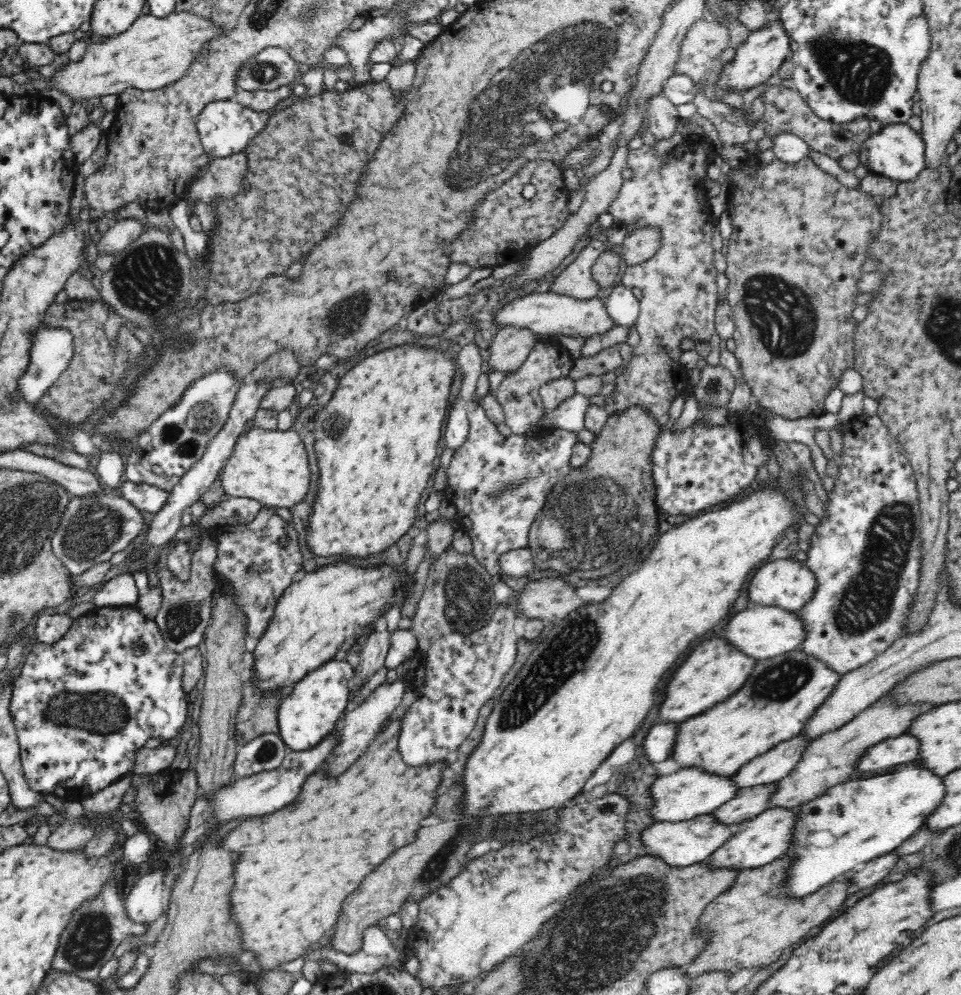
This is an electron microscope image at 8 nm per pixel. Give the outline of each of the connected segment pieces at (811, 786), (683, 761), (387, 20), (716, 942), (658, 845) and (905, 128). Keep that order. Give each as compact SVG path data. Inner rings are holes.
M880 698L875 704L860 712L854 720L847 722L838 730L827 732L809 742L802 756L798 758L795 768L776 783L776 792L770 794L768 808L796 809L801 804L818 798L825 790L849 780L856 774L856 760L866 752L866 748L888 738L904 735L910 722L924 712L931 710L930 704L924 706L904 706L893 708L889 698Z
M798 650L760 660L734 696L678 726L674 752L668 759L678 763L679 770L698 768L711 776L731 778L743 764L800 735L806 720L828 699L840 680L841 676L820 660Z
M374 14L374 18L365 21L364 26L358 30L348 29L340 32L332 46L338 47L346 53L351 68L355 71L357 84L366 83L370 78L370 64L368 54L383 38L397 34L403 30L404 19L400 15Z
M780 857L773 863L755 868L749 871L740 871L734 880L734 884L726 892L706 905L706 909L698 919L698 924L694 926L694 937L704 939L704 948L700 950L698 956L691 960L687 965L681 968L686 977L693 979L704 973L726 971L730 974L738 972L743 968L762 968L772 962L776 962L782 950L800 943L800 940L806 938L810 930L816 926L824 925L834 918L836 910L843 906L846 899L846 888L850 886L848 876L840 878L840 881L834 881L825 887L819 888L812 894L803 896L801 899L790 899L786 887L782 885L782 880L786 876L788 868L788 859Z
M702 815L679 823L656 821L650 828L644 828L640 832L640 841L642 847L646 847L648 855L662 859L662 862L670 867L682 868L706 861L707 856L721 847L733 832L732 826L714 821L710 815Z
M904 122L887 124L878 132L871 133L861 144L859 156L860 163L870 172L896 182L915 180L927 166L925 142L921 133Z

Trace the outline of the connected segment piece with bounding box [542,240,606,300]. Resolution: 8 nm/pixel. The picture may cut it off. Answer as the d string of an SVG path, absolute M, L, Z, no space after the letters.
M600 240L591 241L578 256L542 291L550 294L568 296L576 300L592 300L600 290L598 283L592 279L591 268L598 257L605 251L606 244Z

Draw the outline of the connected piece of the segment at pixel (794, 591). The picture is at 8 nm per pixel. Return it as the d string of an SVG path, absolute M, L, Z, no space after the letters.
M794 558L766 561L756 570L754 578L747 587L747 600L750 607L757 605L780 607L788 612L798 612L812 598L816 588L814 573L802 562Z

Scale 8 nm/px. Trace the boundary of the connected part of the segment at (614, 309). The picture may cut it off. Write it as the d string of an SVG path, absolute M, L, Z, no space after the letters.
M622 284L613 288L604 304L608 315L618 326L632 327L636 318L638 318L638 298L635 298L631 290Z

